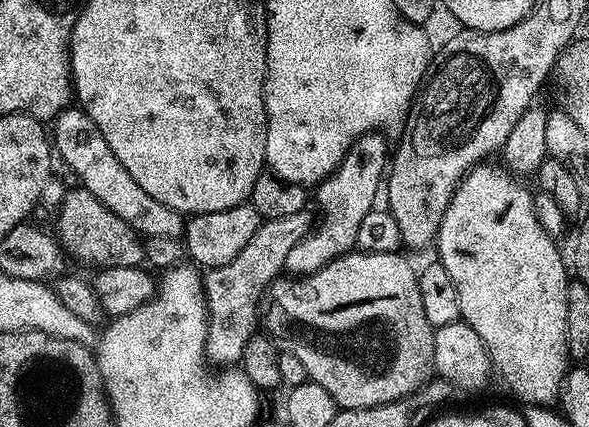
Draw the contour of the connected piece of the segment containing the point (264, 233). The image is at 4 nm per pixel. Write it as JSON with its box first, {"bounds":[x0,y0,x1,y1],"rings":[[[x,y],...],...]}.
{"bounds":[203,211,313,365],"rings":[[[304,211],[297,215],[284,215],[281,219],[269,219],[263,221],[258,227],[253,239],[245,243],[245,248],[238,253],[225,267],[206,270],[203,277],[203,295],[207,298],[207,348],[205,357],[208,362],[215,365],[231,365],[242,362],[245,343],[256,336],[258,326],[261,321],[261,302],[264,300],[267,289],[272,281],[284,272],[287,264],[289,251],[293,251],[293,246],[301,241],[308,230],[312,228],[313,217],[310,212]]]}

